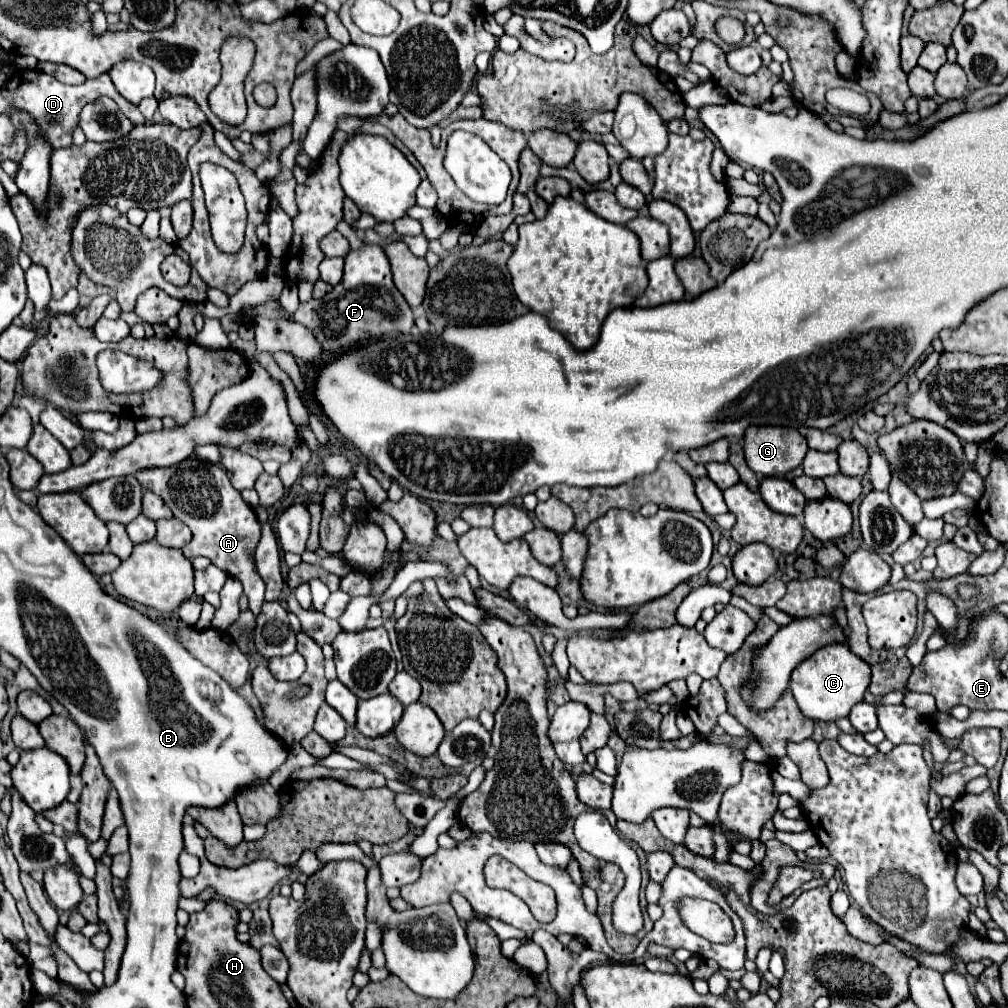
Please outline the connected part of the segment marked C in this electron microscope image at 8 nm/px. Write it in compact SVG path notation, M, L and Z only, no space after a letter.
M830 643L822 649L818 649L814 655L810 655L806 661L802 661L792 671L792 677L790 677L790 691L794 693L798 707L802 709L802 713L808 719L814 719L814 721L838 721L842 717L848 717L850 709L864 699L864 691L868 689L868 685L870 685L868 663L864 663L860 657L856 657L846 643Z

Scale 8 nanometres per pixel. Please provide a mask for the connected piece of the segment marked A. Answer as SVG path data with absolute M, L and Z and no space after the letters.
M190 459L176 467L148 469L136 473L136 477L144 489L154 491L164 499L178 521L190 527L192 541L182 549L182 553L190 561L198 555L208 557L224 573L240 579L248 597L248 605L254 615L258 615L260 605L264 603L264 579L254 569L252 555L260 541L260 521L256 511L242 499L242 493L232 487L228 473L220 465Z

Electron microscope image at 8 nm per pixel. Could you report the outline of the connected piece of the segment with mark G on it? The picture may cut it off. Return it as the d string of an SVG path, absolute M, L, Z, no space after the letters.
M750 425L744 435L744 453L748 467L760 477L780 477L802 465L802 459L808 451L804 437L792 427L772 427L772 425Z

